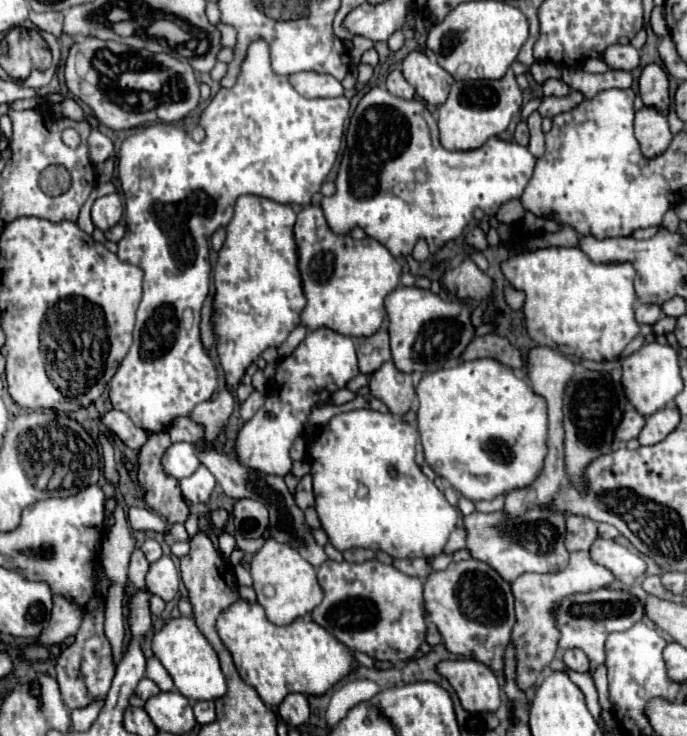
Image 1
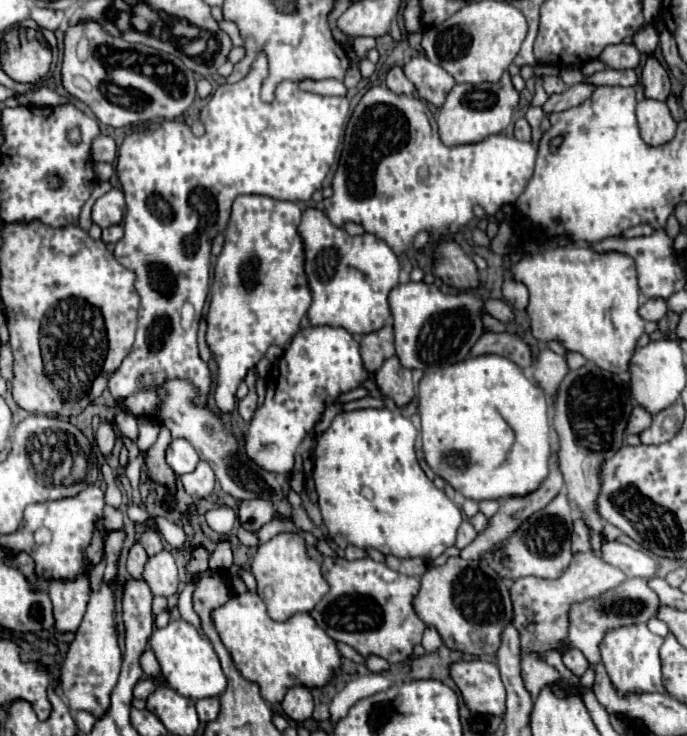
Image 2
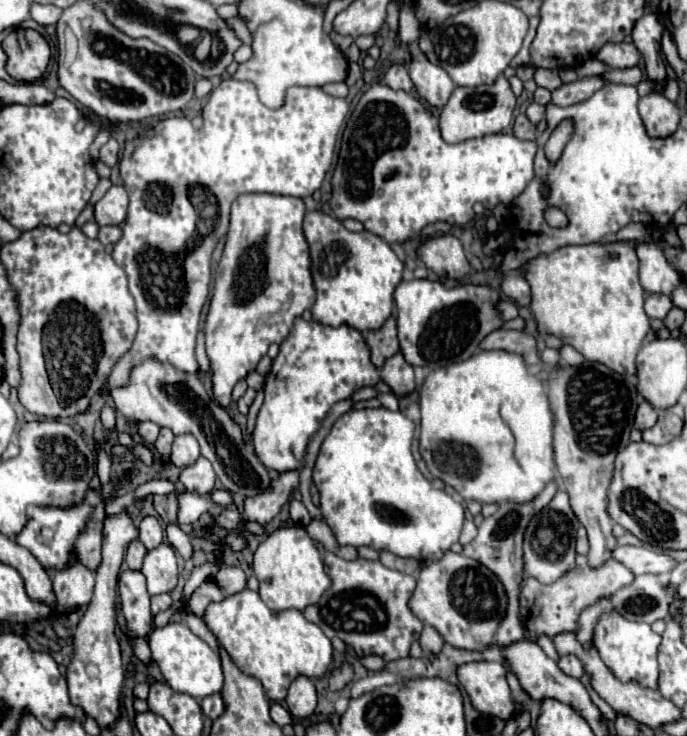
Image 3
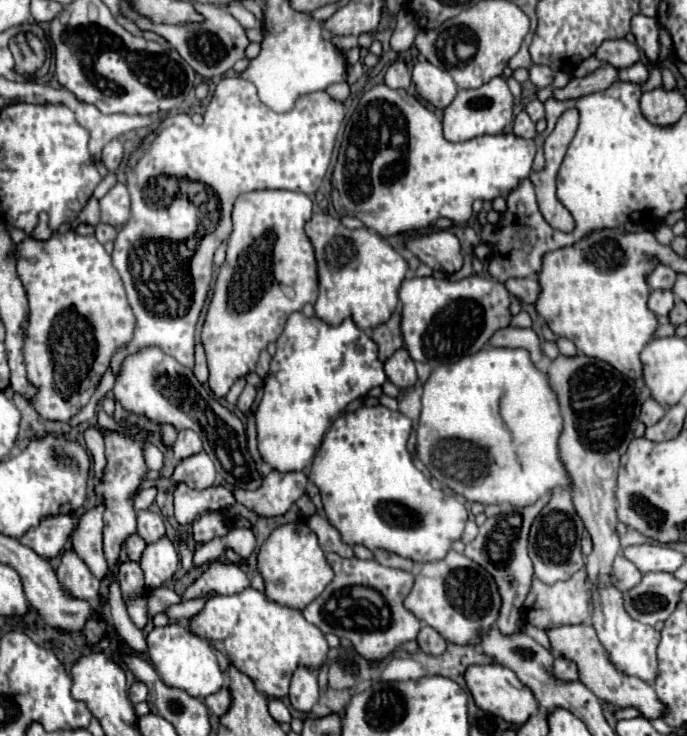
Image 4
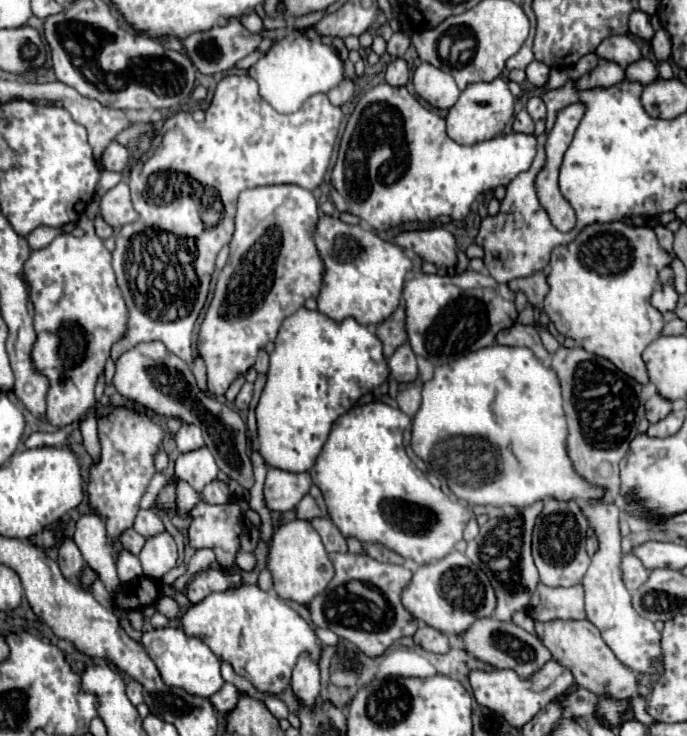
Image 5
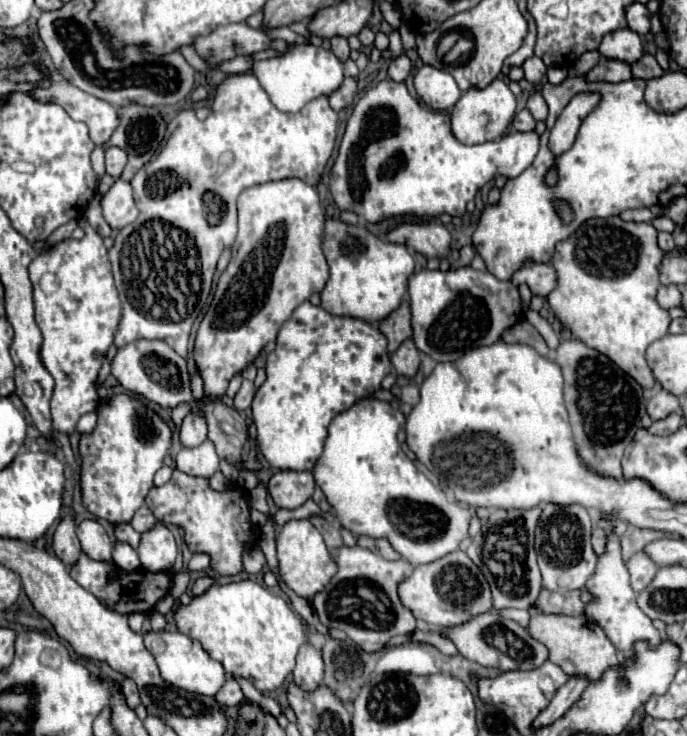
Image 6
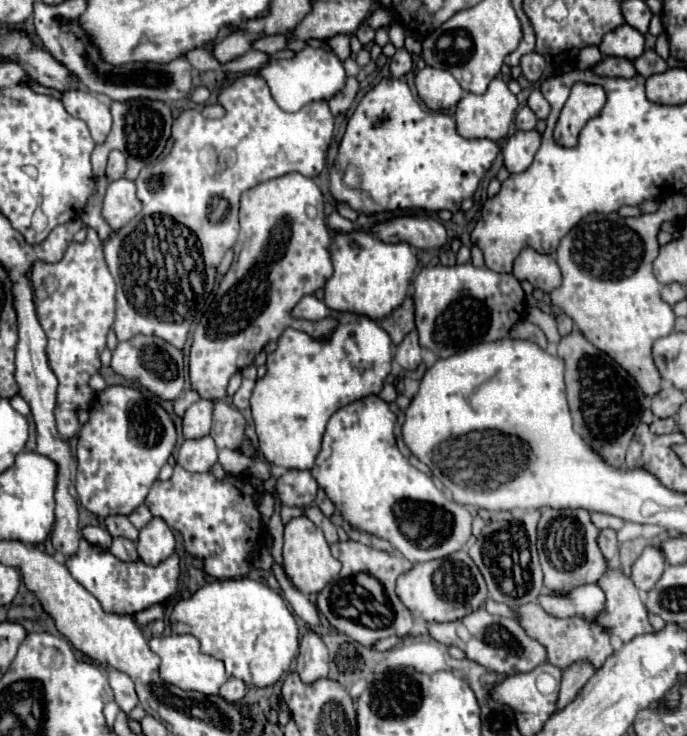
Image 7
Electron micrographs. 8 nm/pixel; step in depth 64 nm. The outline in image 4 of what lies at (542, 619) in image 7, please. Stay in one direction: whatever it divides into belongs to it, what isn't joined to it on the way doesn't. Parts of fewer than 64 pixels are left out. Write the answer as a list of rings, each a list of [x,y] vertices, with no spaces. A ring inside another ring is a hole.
[[[564,624],[564,626],[558,626],[558,628],[550,628],[546,630],[548,638],[550,638],[550,652],[554,658],[568,658],[576,664],[580,676],[578,680],[588,688],[592,690],[600,700],[606,700],[606,702],[612,702],[620,708],[628,708],[628,706],[638,706],[642,716],[652,720],[652,718],[660,718],[662,714],[662,708],[664,704],[656,698],[656,692],[654,688],[640,680],[638,676],[628,676],[624,672],[620,672],[608,658],[608,652],[604,650],[604,646],[600,644],[598,636],[596,636],[596,630],[590,626],[590,624]]]

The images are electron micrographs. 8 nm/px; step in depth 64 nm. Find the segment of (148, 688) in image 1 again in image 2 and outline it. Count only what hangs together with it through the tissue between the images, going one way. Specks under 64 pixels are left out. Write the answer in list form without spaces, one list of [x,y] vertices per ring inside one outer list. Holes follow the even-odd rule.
[[[142,680],[142,682],[138,682],[136,686],[134,686],[134,698],[142,698],[142,700],[146,700],[152,692],[154,692],[154,684],[150,682],[150,680]]]

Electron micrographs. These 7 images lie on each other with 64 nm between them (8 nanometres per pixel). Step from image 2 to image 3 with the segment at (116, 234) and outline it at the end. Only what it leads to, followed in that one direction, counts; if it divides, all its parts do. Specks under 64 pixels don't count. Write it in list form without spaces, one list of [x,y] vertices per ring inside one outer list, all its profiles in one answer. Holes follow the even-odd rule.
[[[100,226],[98,230],[98,240],[102,244],[114,244],[120,240],[120,236],[122,236],[122,230],[118,226]]]

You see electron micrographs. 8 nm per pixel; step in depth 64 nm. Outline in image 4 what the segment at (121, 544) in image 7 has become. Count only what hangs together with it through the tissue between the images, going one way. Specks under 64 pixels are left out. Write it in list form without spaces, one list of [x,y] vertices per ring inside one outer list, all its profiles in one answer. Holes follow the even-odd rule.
[[[122,560],[118,564],[118,582],[122,588],[122,596],[128,608],[128,614],[132,622],[138,628],[144,628],[148,622],[148,612],[146,612],[146,586],[144,586],[144,572],[138,562],[132,560]]]

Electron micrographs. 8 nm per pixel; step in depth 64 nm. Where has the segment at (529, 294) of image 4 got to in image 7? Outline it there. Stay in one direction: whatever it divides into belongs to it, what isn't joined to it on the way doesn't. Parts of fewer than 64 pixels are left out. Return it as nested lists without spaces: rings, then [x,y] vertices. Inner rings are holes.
[[[524,248],[514,260],[512,274],[518,280],[528,280],[534,288],[552,292],[562,284],[562,274],[552,254],[540,254],[534,248]]]

